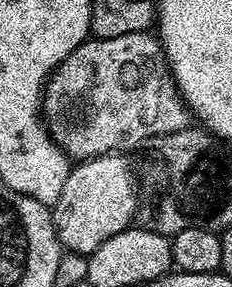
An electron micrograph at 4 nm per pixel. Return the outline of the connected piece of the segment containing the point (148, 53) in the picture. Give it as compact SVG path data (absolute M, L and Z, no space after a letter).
M153 32L129 33L128 35L116 35L116 39L88 39L68 59L61 61L54 68L54 72L46 79L45 86L42 90L42 120L46 130L50 133L55 145L59 145L66 152L67 157L75 162L86 161L89 157L102 157L106 153L125 154L126 149L134 149L145 146L151 137L158 133L175 133L181 129L187 128L191 124L192 114L186 108L185 101L182 100L182 94L178 92L178 84L174 82L174 75L170 72L170 66L166 64L166 52L162 49L162 43L158 40Z

